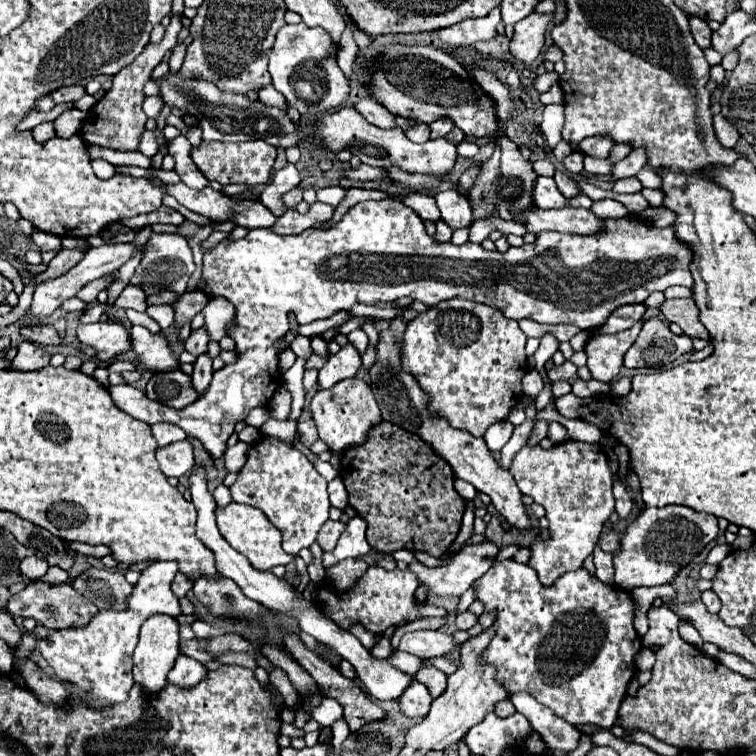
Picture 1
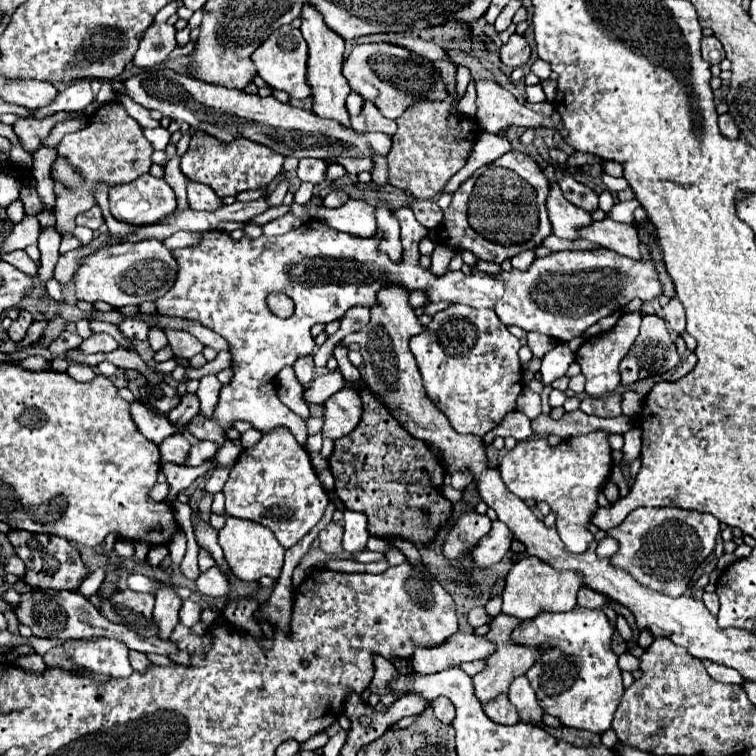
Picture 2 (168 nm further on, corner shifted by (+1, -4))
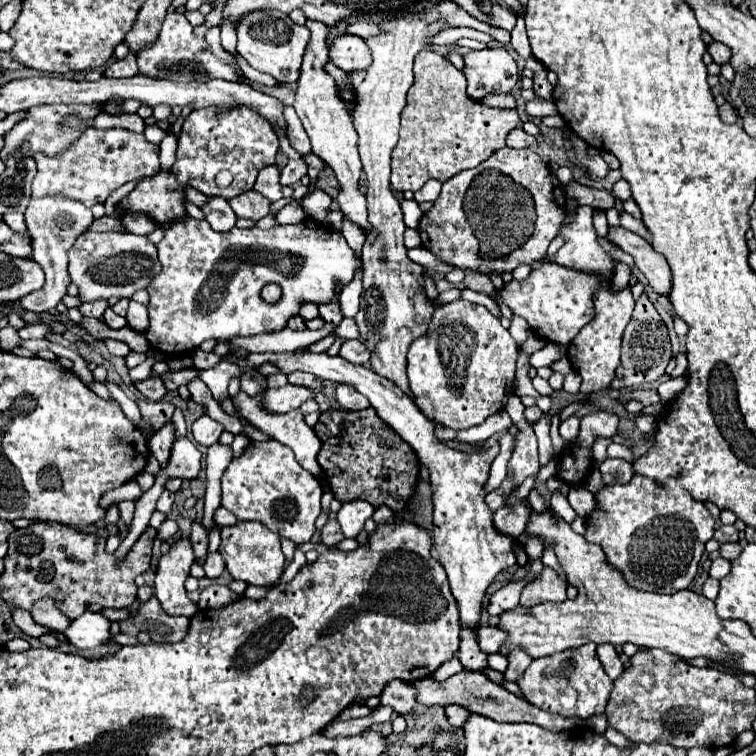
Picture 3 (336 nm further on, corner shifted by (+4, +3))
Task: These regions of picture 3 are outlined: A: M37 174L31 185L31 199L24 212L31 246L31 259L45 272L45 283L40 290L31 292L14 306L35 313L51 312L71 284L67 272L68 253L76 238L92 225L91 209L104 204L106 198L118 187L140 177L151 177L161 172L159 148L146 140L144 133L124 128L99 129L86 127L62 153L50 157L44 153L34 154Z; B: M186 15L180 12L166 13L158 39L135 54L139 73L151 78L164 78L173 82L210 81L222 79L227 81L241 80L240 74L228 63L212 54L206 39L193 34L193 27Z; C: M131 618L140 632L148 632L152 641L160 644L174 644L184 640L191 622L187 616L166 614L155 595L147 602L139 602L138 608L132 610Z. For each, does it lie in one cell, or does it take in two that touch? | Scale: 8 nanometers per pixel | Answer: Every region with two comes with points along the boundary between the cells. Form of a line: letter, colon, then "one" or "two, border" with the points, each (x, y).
A: two, border (31, 198), (40, 197), (45, 194), (60, 194), (64, 197), (80, 201), (90, 209)
B: one
C: one

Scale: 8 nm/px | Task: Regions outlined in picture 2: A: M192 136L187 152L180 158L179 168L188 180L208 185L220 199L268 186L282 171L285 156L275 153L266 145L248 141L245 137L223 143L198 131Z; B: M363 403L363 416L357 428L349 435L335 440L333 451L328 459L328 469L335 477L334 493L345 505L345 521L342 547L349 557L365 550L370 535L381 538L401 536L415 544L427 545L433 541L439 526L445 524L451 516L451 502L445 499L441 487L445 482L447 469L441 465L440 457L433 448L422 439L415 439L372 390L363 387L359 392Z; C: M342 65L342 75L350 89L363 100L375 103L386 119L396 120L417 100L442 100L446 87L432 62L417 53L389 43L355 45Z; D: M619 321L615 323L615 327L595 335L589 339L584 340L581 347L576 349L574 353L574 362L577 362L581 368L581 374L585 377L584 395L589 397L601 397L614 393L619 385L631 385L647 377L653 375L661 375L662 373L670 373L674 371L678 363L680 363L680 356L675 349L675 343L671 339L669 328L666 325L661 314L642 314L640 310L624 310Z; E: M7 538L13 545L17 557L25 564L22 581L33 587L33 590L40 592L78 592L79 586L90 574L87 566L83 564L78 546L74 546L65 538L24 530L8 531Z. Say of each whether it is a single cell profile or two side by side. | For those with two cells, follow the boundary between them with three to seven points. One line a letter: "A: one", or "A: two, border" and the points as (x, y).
A: one
B: two, border (345, 510), (362, 512), (366, 516), (367, 530), (370, 534)
C: one
D: two, border (642, 314), (634, 341), (618, 364), (619, 377), (622, 383)
E: one

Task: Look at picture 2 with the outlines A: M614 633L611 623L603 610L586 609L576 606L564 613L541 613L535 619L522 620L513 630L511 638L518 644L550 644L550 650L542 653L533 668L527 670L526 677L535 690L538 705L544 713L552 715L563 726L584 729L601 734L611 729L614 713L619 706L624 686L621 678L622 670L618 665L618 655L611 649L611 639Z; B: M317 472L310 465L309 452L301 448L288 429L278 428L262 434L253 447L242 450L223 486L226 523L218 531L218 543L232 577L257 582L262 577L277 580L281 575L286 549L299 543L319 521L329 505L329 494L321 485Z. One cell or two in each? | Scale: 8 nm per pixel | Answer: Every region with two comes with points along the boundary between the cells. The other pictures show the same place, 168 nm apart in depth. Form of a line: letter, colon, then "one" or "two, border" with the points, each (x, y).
A: one
B: two, border (226, 516), (230, 515), (263, 524), (285, 549)

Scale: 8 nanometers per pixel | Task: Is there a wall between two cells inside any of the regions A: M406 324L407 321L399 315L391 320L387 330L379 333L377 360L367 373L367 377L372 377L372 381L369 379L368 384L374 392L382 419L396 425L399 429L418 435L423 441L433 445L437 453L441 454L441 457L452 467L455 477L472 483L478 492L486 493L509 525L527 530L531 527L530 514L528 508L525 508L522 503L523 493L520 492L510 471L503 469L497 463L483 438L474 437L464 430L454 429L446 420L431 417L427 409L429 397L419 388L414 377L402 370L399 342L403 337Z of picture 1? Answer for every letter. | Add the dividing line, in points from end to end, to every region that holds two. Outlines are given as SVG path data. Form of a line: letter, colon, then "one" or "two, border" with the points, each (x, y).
A: one

